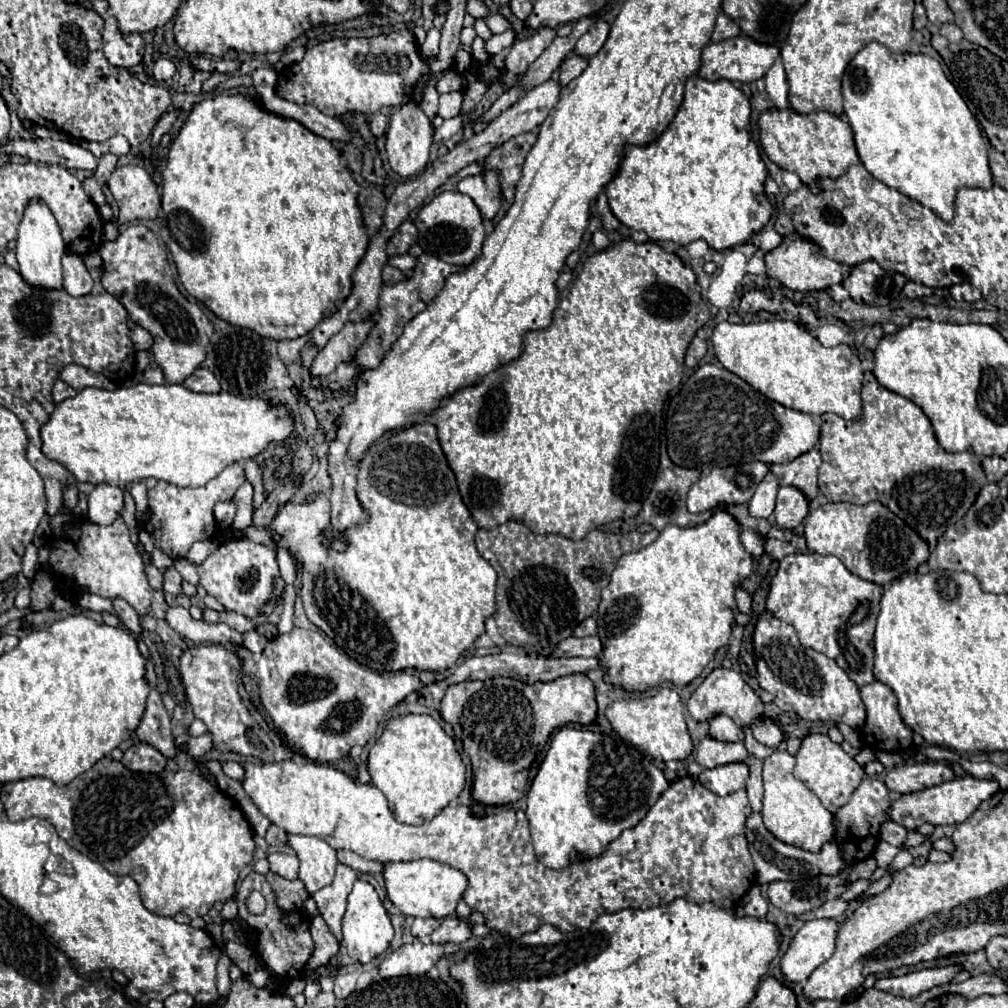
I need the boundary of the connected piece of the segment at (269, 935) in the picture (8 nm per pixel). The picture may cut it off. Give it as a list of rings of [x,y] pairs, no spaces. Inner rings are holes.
[[[249,872],[247,878],[243,880],[239,892],[237,892],[237,904],[239,904],[239,916],[253,928],[259,930],[259,944],[257,944],[257,952],[263,960],[263,964],[267,966],[267,970],[273,974],[273,976],[279,976],[279,978],[285,978],[285,980],[293,980],[295,976],[301,976],[301,970],[303,966],[307,964],[307,960],[311,958],[313,954],[313,940],[311,940],[311,934],[309,934],[309,919],[305,918],[302,913],[297,912],[281,912],[277,906],[275,906],[275,900],[273,900],[273,892],[265,880],[263,874],[257,874],[257,872]],[[251,890],[259,890],[263,896],[265,896],[265,902],[267,902],[267,908],[263,914],[255,916],[247,910],[245,906],[245,900],[247,896],[251,894]]]

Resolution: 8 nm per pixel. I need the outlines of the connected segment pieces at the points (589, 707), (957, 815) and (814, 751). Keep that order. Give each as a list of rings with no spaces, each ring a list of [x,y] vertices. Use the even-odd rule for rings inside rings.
[[[569,674],[561,676],[553,682],[535,682],[535,684],[521,684],[513,678],[495,676],[485,682],[459,682],[451,684],[441,700],[439,714],[445,722],[453,726],[455,736],[463,742],[463,750],[471,760],[473,768],[473,786],[471,798],[479,804],[487,806],[503,806],[517,802],[525,796],[529,768],[539,750],[547,744],[551,732],[565,724],[591,724],[597,718],[597,702],[595,702],[595,688],[593,682],[585,674]]]
[[[973,776],[955,778],[951,782],[945,782],[945,784],[939,784],[939,786],[931,786],[931,788],[925,788],[921,792],[903,794],[899,800],[891,802],[889,820],[905,826],[907,830],[915,830],[915,828],[919,828],[925,822],[929,822],[933,826],[961,824],[975,812],[977,804],[981,804],[983,800],[993,796],[997,790],[999,790],[997,782],[991,782],[991,780],[977,780]]]
[[[827,734],[807,736],[801,744],[795,760],[797,760],[797,764],[793,768],[793,774],[819,796],[819,800],[823,802],[823,806],[829,812],[835,812],[837,808],[845,806],[865,776],[863,766],[859,766],[849,754],[845,754],[839,744],[831,742],[827,738]]]

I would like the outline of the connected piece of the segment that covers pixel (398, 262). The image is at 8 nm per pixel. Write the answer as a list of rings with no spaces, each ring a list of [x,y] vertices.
[[[401,254],[401,256],[389,258],[389,264],[395,266],[395,268],[399,268],[399,270],[403,270],[403,272],[407,272],[407,270],[413,270],[415,268],[417,260],[413,256],[409,256],[409,254]]]

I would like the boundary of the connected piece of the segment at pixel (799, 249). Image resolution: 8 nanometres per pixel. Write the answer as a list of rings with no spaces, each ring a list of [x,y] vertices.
[[[789,234],[783,238],[783,242],[765,254],[765,268],[767,268],[767,276],[779,280],[783,286],[791,288],[791,290],[799,290],[799,292],[811,292],[811,290],[825,290],[833,284],[841,284],[849,272],[851,266],[839,264],[835,260],[829,260],[827,256],[823,256],[823,252],[817,248],[817,244],[805,240],[799,234]]]

